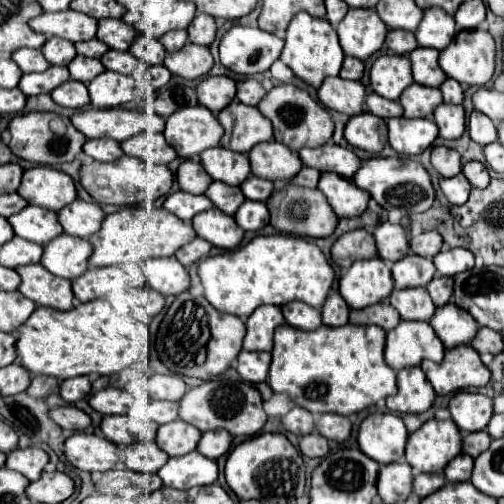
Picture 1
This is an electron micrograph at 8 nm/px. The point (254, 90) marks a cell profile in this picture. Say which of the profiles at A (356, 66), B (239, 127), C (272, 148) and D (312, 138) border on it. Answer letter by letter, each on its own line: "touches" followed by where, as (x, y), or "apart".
A: apart
B: touches (245, 103)
C: apart
D: touches (263, 98)

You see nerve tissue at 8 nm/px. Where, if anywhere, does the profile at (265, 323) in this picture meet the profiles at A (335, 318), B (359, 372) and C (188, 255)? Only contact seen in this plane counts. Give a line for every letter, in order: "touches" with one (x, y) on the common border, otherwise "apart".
A: apart
B: touches (273, 335)
C: apart

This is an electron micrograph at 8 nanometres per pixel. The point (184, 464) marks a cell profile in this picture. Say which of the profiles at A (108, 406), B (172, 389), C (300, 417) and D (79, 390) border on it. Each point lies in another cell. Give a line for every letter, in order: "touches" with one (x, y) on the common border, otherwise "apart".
A: apart
B: apart
C: apart
D: apart

